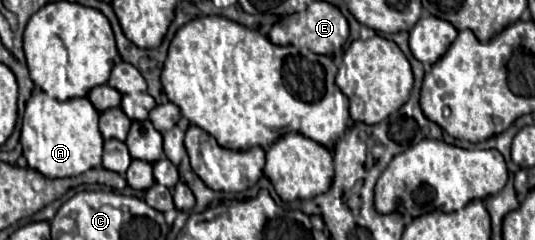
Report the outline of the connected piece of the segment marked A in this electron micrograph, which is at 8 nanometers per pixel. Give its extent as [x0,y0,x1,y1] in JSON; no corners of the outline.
[21,92,103,178]

